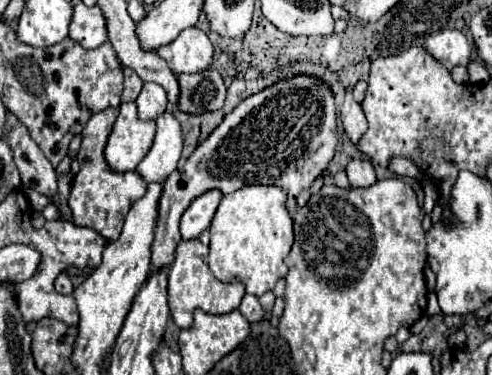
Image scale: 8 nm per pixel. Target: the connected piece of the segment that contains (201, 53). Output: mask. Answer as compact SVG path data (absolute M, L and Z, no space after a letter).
M188 27L172 43L162 45L156 53L176 75L180 75L206 71L212 61L212 51L214 49L208 35L198 27Z

